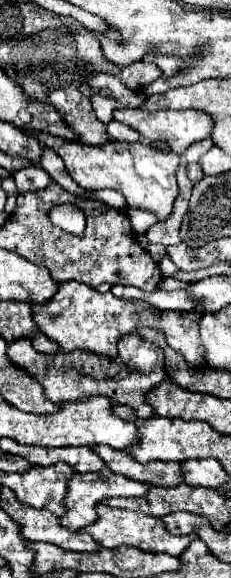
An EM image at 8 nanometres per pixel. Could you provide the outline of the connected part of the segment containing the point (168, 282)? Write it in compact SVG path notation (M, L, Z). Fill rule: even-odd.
M165 277L161 283L159 283L159 289L165 289L165 291L173 291L173 289L187 289L191 285L191 281L177 281L173 277Z

